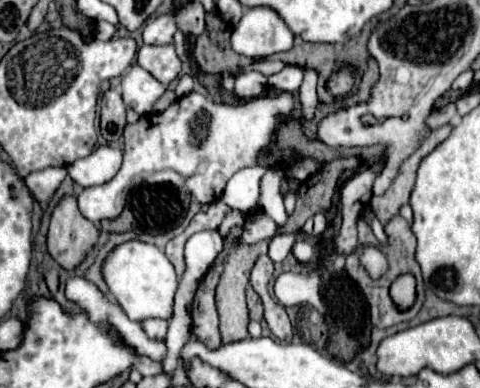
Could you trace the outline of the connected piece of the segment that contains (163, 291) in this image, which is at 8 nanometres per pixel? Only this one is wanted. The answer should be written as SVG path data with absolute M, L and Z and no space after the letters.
M127 241L113 249L113 253L103 263L103 277L109 291L117 297L121 309L133 321L143 321L149 317L171 319L173 317L173 299L177 293L177 273L167 255L149 243Z

